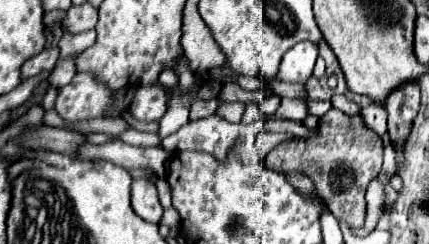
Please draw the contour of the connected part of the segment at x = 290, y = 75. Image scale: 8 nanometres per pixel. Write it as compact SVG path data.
M300 41L296 43L280 63L278 81L286 83L306 83L312 75L314 63L318 59L318 47L312 45L312 41Z

